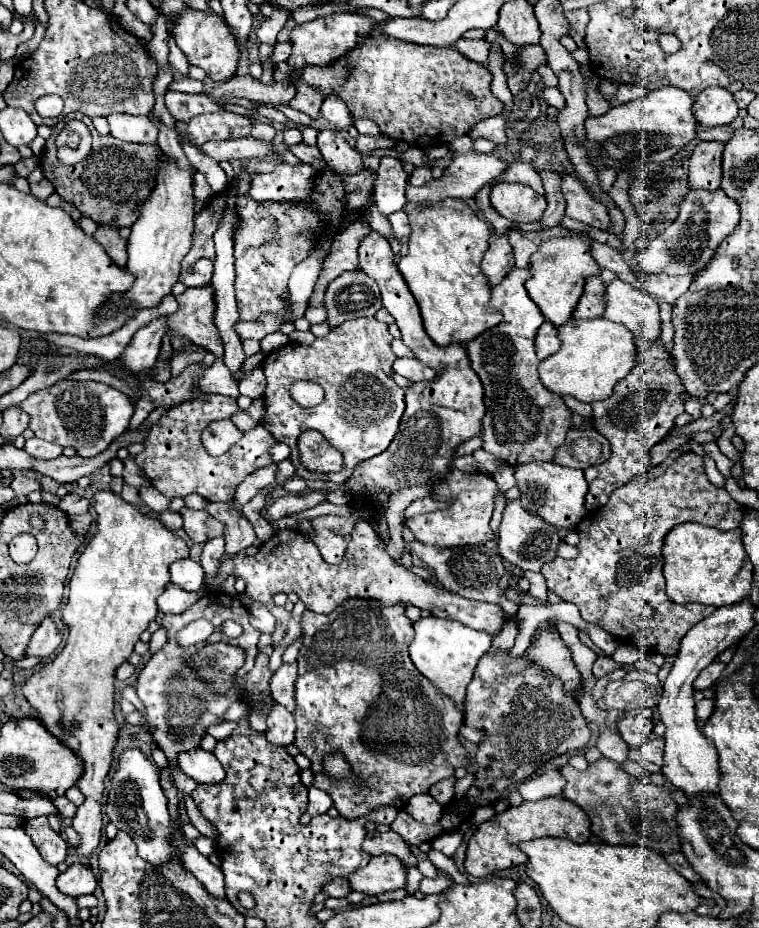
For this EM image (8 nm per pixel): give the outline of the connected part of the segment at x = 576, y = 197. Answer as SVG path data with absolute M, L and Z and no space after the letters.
M564 176L562 180L562 194L566 198L566 216L574 218L586 226L608 230L610 216L604 204L596 202L576 178Z

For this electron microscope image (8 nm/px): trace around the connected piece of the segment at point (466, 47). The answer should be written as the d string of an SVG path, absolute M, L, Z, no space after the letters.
M460 38L460 40L456 42L456 46L458 46L458 50L460 50L466 58L470 58L470 60L474 60L474 62L480 62L480 64L486 64L486 62L488 62L490 44L488 44L486 40L464 40L464 38Z

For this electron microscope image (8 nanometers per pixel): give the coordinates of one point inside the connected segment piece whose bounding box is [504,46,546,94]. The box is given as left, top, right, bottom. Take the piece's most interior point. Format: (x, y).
(518, 72)

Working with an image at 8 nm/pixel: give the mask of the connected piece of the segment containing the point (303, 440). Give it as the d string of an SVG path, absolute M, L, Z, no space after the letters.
M302 432L298 438L298 452L306 470L338 472L342 470L342 458L338 450L332 450L320 432Z

